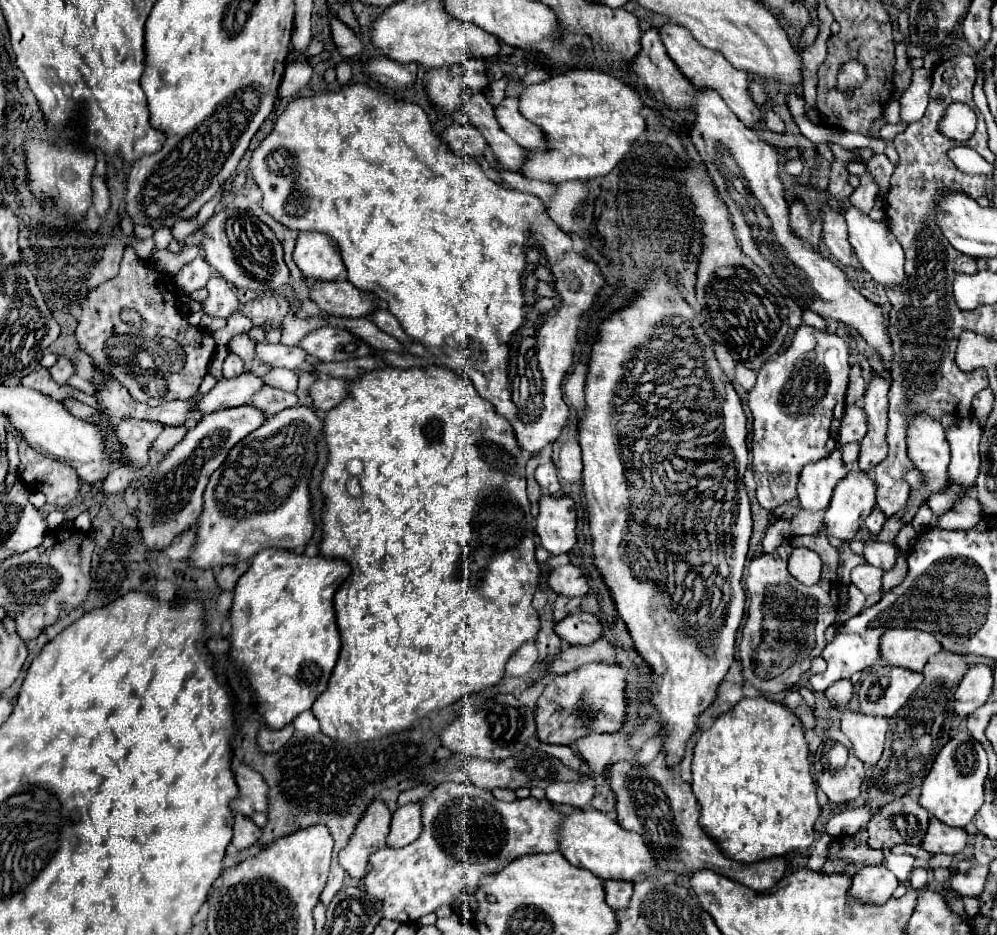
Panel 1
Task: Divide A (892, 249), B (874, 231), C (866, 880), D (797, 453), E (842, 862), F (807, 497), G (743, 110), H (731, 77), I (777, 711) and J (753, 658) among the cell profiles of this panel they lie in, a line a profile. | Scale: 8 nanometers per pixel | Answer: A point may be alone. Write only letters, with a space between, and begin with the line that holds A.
A B
C
D
E
F
G H
I
J

